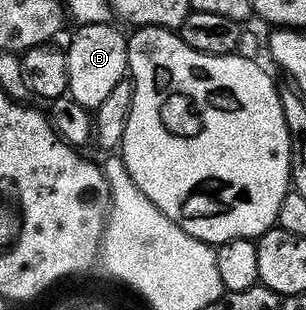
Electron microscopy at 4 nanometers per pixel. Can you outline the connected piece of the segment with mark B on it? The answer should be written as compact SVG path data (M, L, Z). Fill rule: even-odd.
M86 23L77 26L72 44L67 44L68 94L78 105L95 109L102 100L128 75L128 41L125 32L107 23Z

